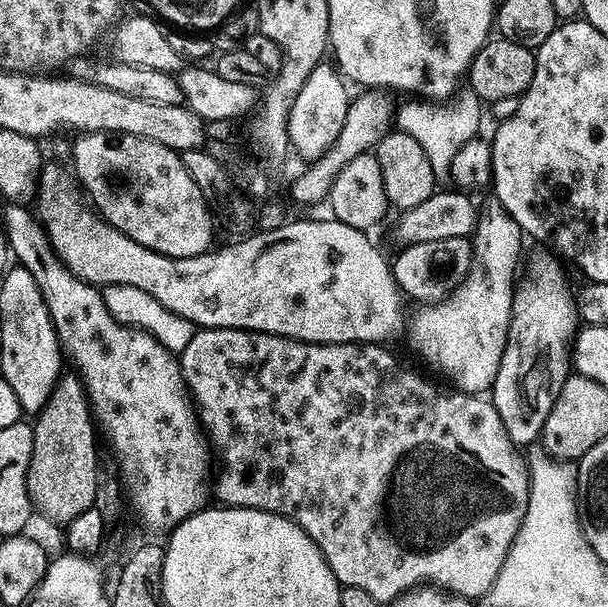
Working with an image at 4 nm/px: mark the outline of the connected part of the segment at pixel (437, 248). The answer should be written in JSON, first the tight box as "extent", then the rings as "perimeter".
{"extent":[393,237,474,303],"perimeter":[[[464,237],[452,239],[436,239],[415,245],[406,245],[398,258],[393,258],[394,278],[398,280],[398,288],[407,298],[415,297],[426,303],[441,303],[450,294],[458,290],[458,286],[470,274],[474,259],[471,242]]]}

